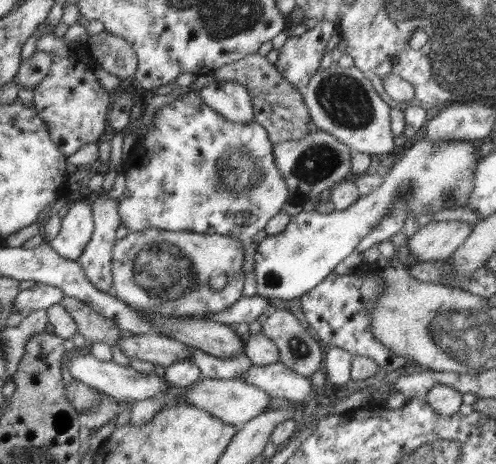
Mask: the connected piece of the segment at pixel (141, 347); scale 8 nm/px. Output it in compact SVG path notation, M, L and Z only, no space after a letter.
M164 334L123 335L117 344L130 360L138 358L163 368L191 358L187 345Z

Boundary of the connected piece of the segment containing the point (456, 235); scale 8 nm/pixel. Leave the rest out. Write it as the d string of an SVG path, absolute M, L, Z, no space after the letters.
M430 221L408 240L410 264L443 261L470 236L473 224L463 221Z

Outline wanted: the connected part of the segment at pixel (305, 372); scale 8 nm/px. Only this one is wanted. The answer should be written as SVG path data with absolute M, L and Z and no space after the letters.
M290 310L269 312L261 333L274 341L279 350L279 361L296 374L311 377L320 368L322 351L318 339Z

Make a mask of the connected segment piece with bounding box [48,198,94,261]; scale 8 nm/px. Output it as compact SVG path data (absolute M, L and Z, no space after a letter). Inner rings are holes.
M84 198L68 209L62 218L61 229L48 243L60 256L77 261L90 242L93 230L91 203Z

